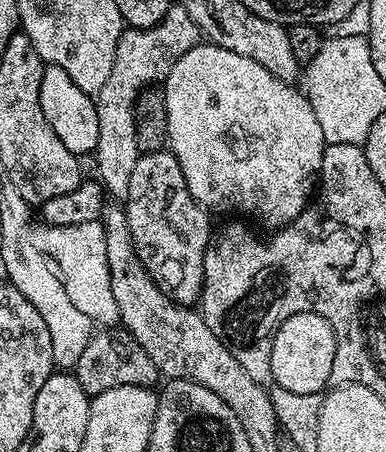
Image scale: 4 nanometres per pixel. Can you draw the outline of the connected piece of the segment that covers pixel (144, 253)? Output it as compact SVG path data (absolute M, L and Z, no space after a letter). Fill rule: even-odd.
M143 152L139 155L136 167L132 170L132 178L128 181L128 198L124 202L128 226L131 228L132 242L136 254L145 266L148 274L177 304L194 306L202 295L202 279L204 278L204 254L210 245L212 227L211 217L207 209L192 198L188 190L188 182L184 182L184 170L180 170L180 162L173 152Z

